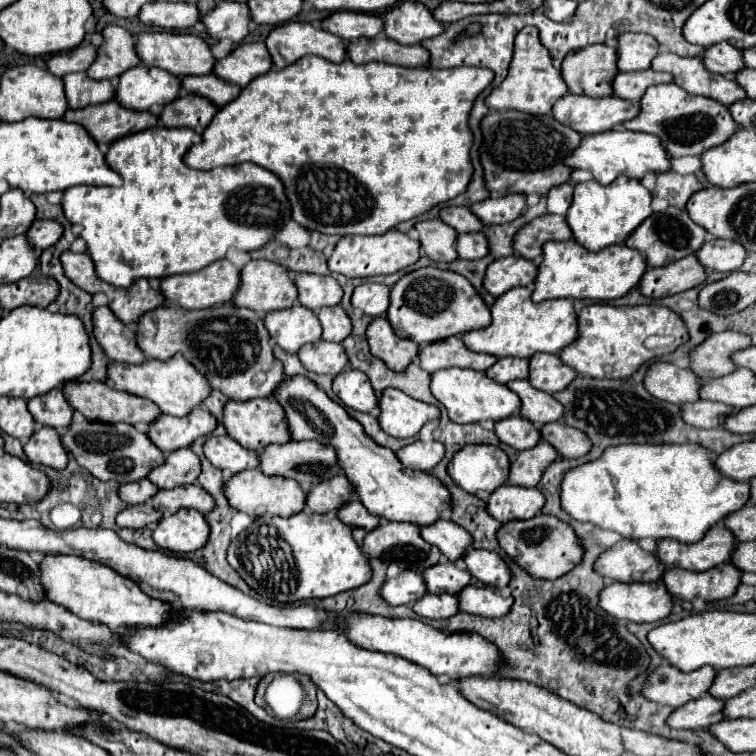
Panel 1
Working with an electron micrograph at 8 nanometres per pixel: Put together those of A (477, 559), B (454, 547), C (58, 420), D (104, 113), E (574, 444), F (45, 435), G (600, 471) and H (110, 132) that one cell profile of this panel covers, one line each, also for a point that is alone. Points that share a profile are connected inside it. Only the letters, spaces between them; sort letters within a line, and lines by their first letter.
A
B
C
D H
E
F
G

